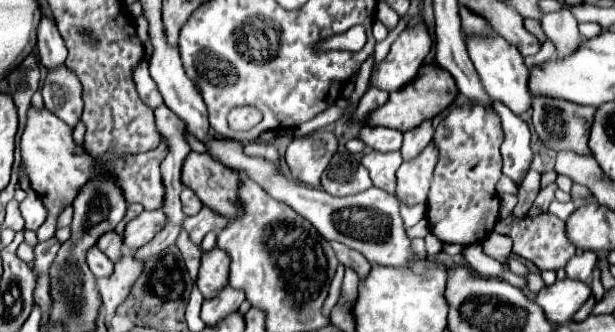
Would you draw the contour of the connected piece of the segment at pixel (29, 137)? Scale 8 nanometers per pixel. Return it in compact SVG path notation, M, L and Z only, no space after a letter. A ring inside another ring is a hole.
M31 107L27 113L27 127L23 131L23 143L21 143L21 159L23 159L23 173L27 175L31 187L37 191L37 195L43 199L49 217L47 221L37 229L37 239L45 241L51 239L55 233L57 213L69 205L79 189L87 183L87 179L95 173L95 163L91 155L73 143L71 127L63 123L59 117L55 117L47 107Z

